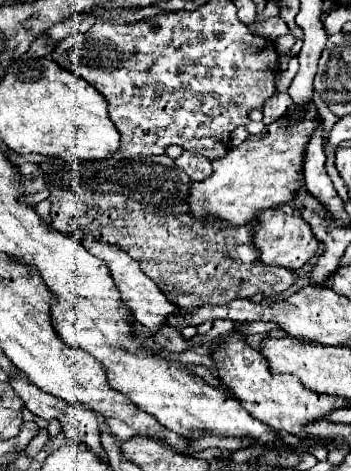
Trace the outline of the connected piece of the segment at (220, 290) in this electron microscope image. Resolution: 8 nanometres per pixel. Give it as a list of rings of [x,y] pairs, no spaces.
[[[167,155],[93,163],[55,159],[41,163],[41,169],[51,191],[53,227],[63,233],[81,231],[121,247],[179,309],[193,311],[205,303],[225,305],[235,299],[251,299],[257,293],[271,299],[297,281],[297,275],[285,267],[257,263],[249,225],[225,227],[213,219],[193,219],[185,207],[191,179]]]

